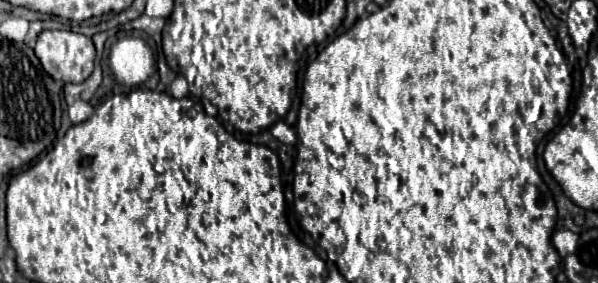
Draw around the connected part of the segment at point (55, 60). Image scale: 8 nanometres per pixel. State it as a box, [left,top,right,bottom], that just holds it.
[34,30,94,82]

